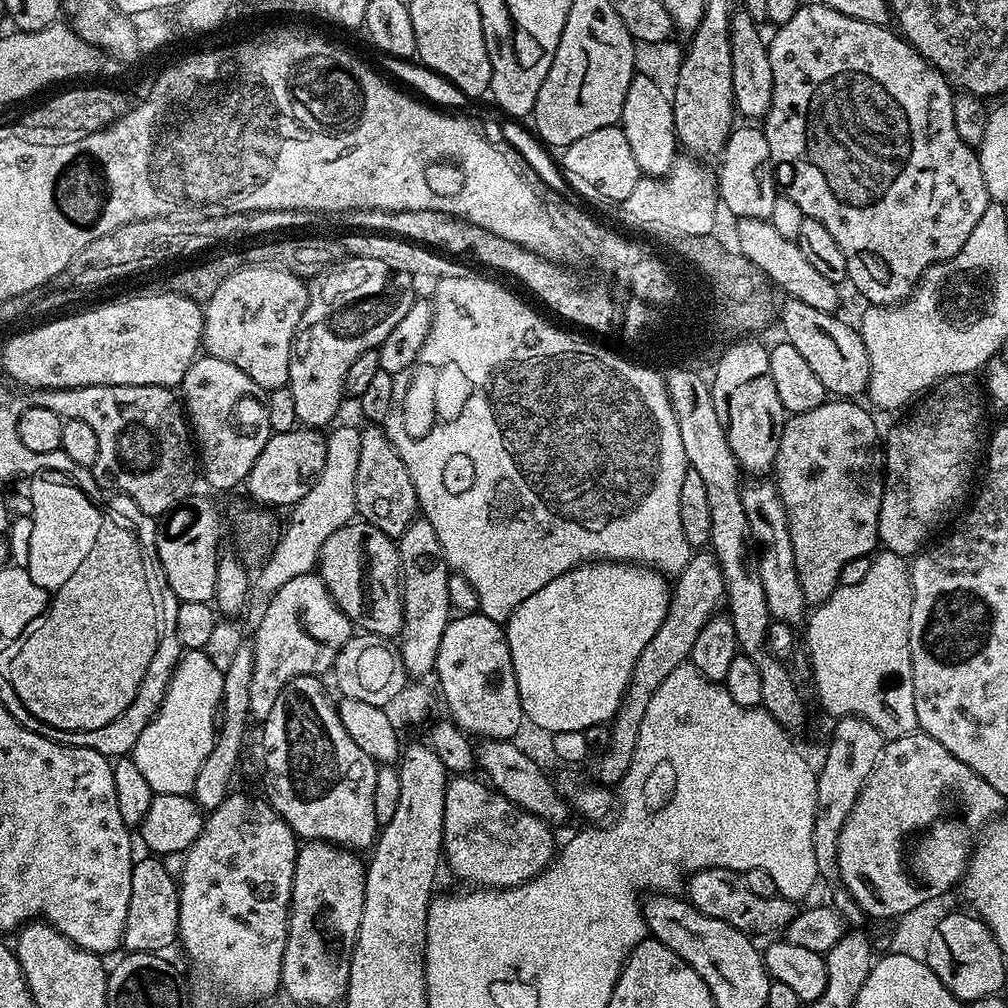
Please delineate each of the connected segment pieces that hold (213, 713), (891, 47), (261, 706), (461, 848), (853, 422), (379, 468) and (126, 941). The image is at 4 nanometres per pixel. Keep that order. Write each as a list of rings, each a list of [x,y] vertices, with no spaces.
[[[188,650],[181,655],[180,664],[176,668],[175,674],[172,675],[168,693],[158,714],[154,714],[150,726],[146,726],[146,730],[142,730],[138,742],[130,753],[130,759],[138,766],[138,771],[146,777],[146,782],[150,782],[153,793],[178,794],[179,796],[191,793],[194,778],[198,778],[198,770],[202,767],[202,762],[206,762],[206,754],[210,754],[216,741],[223,681],[223,671],[214,666],[214,662],[210,660],[204,650]]]
[[[822,2],[816,4],[801,3],[798,14],[790,18],[790,22],[779,25],[776,32],[767,41],[770,54],[770,71],[774,74],[774,94],[770,98],[770,110],[764,115],[762,127],[766,146],[770,146],[770,158],[776,173],[779,191],[802,210],[802,214],[822,222],[826,230],[834,237],[834,242],[842,250],[846,258],[848,280],[872,306],[891,306],[907,300],[920,283],[920,278],[928,268],[946,262],[966,246],[966,238],[970,238],[974,226],[986,214],[990,197],[986,190],[986,181],[982,179],[982,166],[977,149],[966,146],[962,138],[958,138],[958,130],[954,126],[954,89],[936,65],[930,63],[922,54],[918,54],[903,36],[891,27],[874,22],[862,22],[858,18],[846,18],[846,14],[838,14],[838,10],[830,10]]]
[[[315,571],[298,574],[286,582],[264,607],[262,622],[251,639],[254,650],[254,679],[250,682],[251,719],[263,722],[274,710],[274,698],[296,676],[320,676],[327,673],[338,658],[338,650],[354,634],[354,625],[326,590],[324,580]]]
[[[460,774],[447,781],[444,800],[443,855],[460,878],[482,888],[512,888],[539,876],[556,853],[549,825],[514,806],[487,783]]]
[[[828,398],[825,399],[824,403],[814,406],[814,410],[789,415],[784,422],[782,438],[774,465],[774,483],[786,508],[786,518],[790,526],[790,543],[794,546],[794,566],[798,568],[798,582],[802,584],[804,603],[808,606],[825,604],[828,601],[830,594],[834,594],[834,590],[840,587],[840,575],[846,566],[846,562],[854,562],[854,558],[872,556],[878,548],[880,538],[878,534],[878,514],[882,510],[886,469],[882,451],[882,432],[876,429],[876,420],[871,416],[873,413],[867,407],[865,408],[860,405],[860,402],[852,398]]]
[[[380,426],[365,427],[360,433],[362,450],[358,453],[358,478],[354,478],[354,498],[356,499],[356,515],[365,524],[378,526],[382,534],[399,538],[410,526],[410,522],[417,519],[420,503],[414,490],[414,482],[410,482],[410,474],[398,454],[398,450],[388,441],[387,431]]]
[[[144,854],[132,866],[130,874],[130,906],[126,910],[126,930],[122,941],[125,953],[129,952],[155,952],[167,953],[167,948],[177,943],[180,934],[180,886],[177,877],[166,870],[163,859],[156,854]]]

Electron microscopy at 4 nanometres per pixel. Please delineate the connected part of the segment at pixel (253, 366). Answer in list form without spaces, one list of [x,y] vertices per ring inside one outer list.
[[[266,265],[240,268],[203,305],[203,351],[238,366],[263,390],[283,388],[290,374],[292,341],[307,301],[308,284],[285,268]]]

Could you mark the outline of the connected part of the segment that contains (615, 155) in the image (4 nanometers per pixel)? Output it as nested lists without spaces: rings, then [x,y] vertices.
[[[614,124],[578,138],[578,142],[563,149],[561,156],[558,163],[573,193],[576,191],[588,200],[601,200],[612,206],[620,205],[634,191],[642,175],[638,162],[634,162],[630,142],[626,142],[626,134]]]

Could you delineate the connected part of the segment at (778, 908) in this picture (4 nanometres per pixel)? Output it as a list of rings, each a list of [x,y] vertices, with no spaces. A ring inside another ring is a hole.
[[[703,868],[691,873],[686,880],[687,888],[686,899],[698,911],[702,914],[710,914],[710,918],[718,918],[753,938],[768,935],[771,937],[773,934],[783,933],[798,911],[793,901],[779,894],[770,898],[758,898],[758,894],[753,894],[746,887],[741,873],[731,872],[725,868]],[[771,932],[776,933],[771,934]]]

